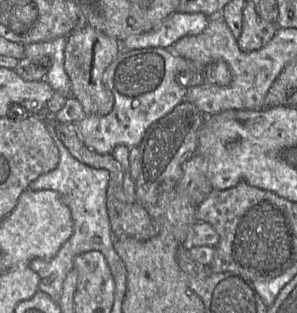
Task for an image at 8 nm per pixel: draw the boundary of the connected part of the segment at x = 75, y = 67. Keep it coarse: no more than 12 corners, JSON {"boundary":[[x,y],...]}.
{"boundary":[[90,24],[67,36],[64,67],[85,115],[108,114],[105,72],[121,43]]}

